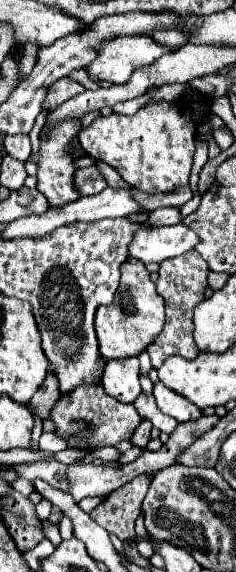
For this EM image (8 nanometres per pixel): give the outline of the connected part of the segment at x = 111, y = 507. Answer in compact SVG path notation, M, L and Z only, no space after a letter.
M141 474L133 478L113 494L105 496L103 502L89 512L89 516L109 534L115 534L121 542L135 540L135 520L141 514L141 502L151 480L153 474Z

